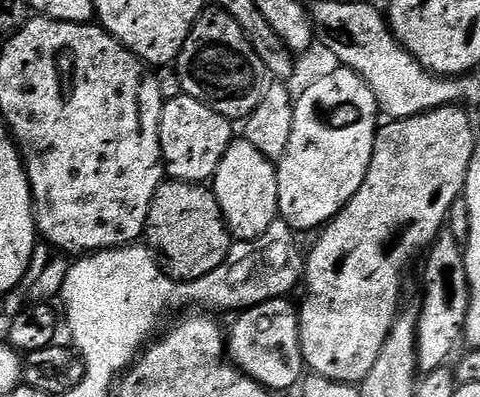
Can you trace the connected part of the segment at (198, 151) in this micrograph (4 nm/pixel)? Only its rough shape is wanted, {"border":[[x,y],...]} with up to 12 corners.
{"border":[[181,93],[159,129],[166,173],[210,183],[232,119]]}

